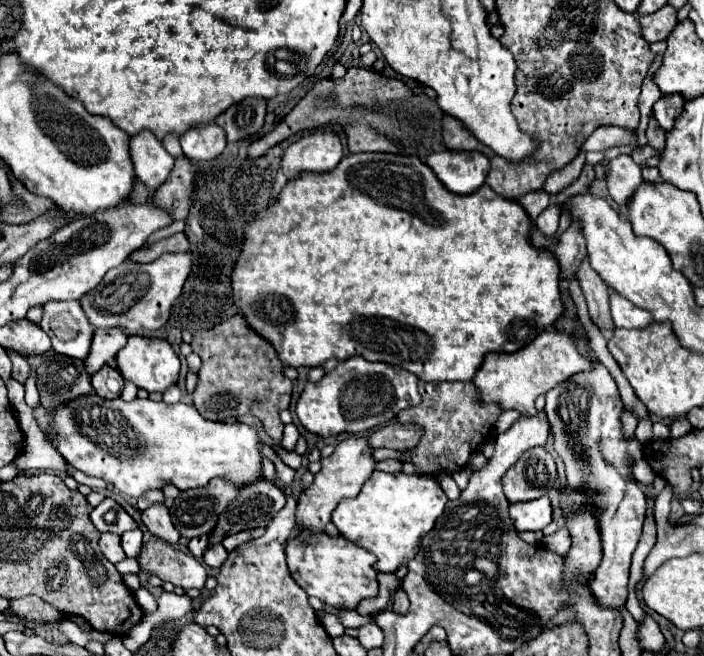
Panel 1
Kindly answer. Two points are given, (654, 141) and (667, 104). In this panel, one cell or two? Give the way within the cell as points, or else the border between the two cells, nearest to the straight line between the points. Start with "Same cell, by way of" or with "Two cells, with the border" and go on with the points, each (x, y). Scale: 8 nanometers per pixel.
Two cells, with the border (653, 115), (654, 119), (657, 121), (657, 124), (660, 124), (660, 127), (662, 127), (664, 133)

